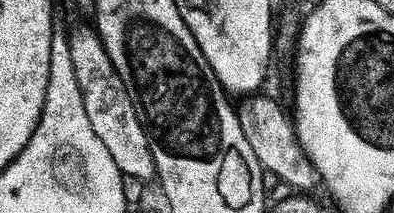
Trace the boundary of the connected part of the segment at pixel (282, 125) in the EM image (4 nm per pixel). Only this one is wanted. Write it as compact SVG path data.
M250 95L241 106L237 106L240 131L244 131L244 139L248 139L248 147L256 154L256 159L262 164L263 170L274 177L279 177L286 185L291 185L294 191L310 191L315 184L319 184L318 172L314 164L308 159L306 152L294 133L294 124L289 112L282 110L282 105L274 97Z

